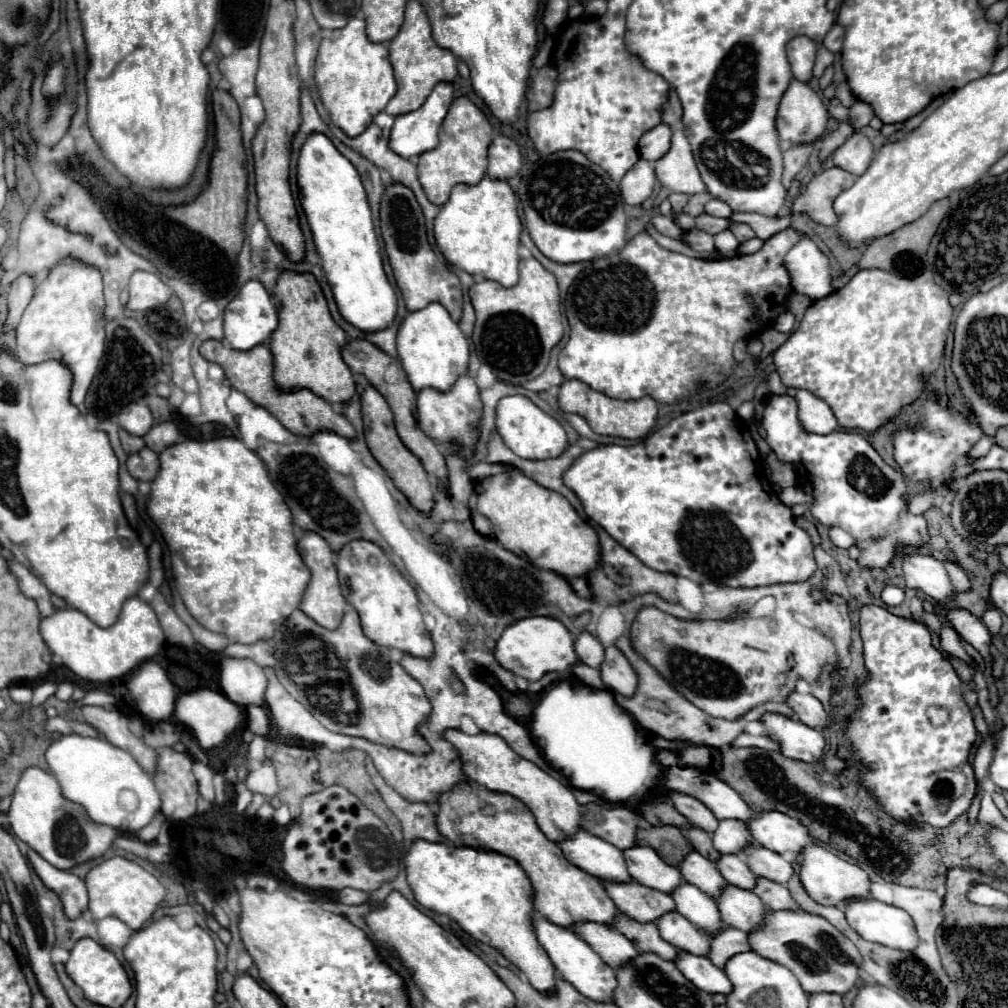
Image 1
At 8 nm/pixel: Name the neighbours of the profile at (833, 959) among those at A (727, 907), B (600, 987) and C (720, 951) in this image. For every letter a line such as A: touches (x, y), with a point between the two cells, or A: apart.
A: touches (760, 924)
B: apart
C: touches (748, 942)

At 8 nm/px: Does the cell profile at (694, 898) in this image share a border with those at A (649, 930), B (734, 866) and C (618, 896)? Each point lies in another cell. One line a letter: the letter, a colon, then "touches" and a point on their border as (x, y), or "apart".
A: apart
B: apart
C: touches (673, 901)

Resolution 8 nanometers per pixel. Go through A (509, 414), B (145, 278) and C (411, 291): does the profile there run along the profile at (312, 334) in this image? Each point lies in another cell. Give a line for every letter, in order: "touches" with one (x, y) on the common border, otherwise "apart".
A: apart
B: apart
C: apart

